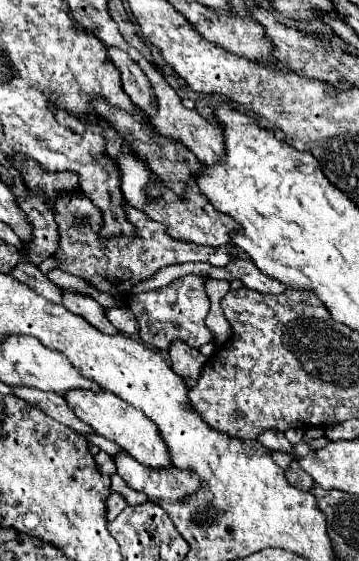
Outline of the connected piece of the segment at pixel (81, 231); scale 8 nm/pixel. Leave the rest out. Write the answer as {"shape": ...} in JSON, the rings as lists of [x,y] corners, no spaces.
{"shape":[[[62,191],[52,207],[56,225],[58,225],[58,249],[52,255],[58,261],[58,269],[76,275],[80,279],[84,279],[88,285],[92,285],[96,291],[100,293],[108,293],[112,297],[118,297],[122,303],[128,301],[128,295],[138,283],[148,281],[150,277],[154,277],[154,273],[164,267],[164,265],[174,265],[174,263],[188,263],[188,261],[206,261],[214,267],[224,267],[226,263],[230,263],[230,245],[224,245],[222,249],[206,249],[204,245],[190,245],[190,241],[174,241],[174,237],[170,237],[166,233],[166,225],[158,223],[158,221],[150,221],[150,217],[146,217],[146,213],[142,213],[140,209],[132,209],[126,201],[122,203],[122,209],[126,213],[126,219],[136,227],[136,233],[130,235],[118,235],[118,237],[102,237],[100,229],[102,229],[102,213],[96,205],[92,205],[90,199],[86,199],[84,193],[80,191]]]}

